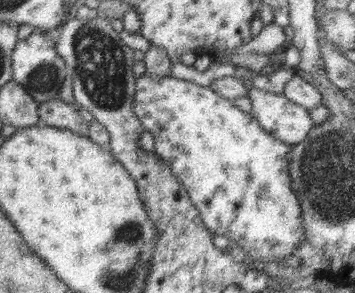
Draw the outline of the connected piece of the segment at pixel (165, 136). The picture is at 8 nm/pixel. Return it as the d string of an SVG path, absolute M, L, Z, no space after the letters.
M147 72L136 78L135 94L133 97L133 110L137 115L139 122L143 125L145 131L150 132L154 136L154 156L160 156L165 163L169 164L175 178L185 187L191 202L199 211L200 217L204 225L214 235L223 235L238 243L238 245L256 261L257 267L263 262L282 262L288 259L295 249L304 241L302 235L303 219L301 218L301 210L299 210L299 199L293 192L291 186L291 177L289 174L289 162L291 162L292 145L277 140L273 135L269 134L258 122L251 116L234 105L232 100L223 98L210 87L200 86L190 81L177 79L172 74L164 77L152 77Z

